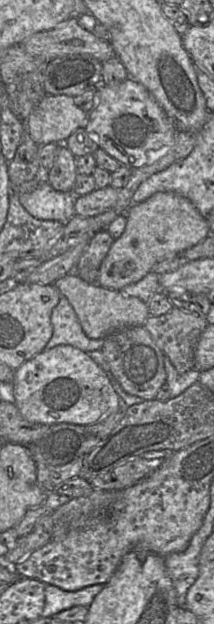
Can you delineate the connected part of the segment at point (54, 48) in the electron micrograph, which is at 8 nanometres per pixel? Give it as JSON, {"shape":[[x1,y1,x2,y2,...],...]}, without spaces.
{"shape":[[69,18,51,30,35,33,16,45,22,45,30,55,45,62,73,54,87,54,101,62,116,56,110,42,84,29,77,18]]}

